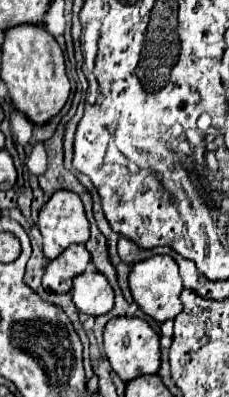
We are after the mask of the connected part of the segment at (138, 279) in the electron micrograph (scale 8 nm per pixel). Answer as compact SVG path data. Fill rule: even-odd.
M153 256L143 262L133 264L131 274L129 274L129 288L131 288L131 294L133 294L135 302L139 304L139 308L157 322L173 320L183 308L179 302L183 284L181 284L177 262L171 256Z

